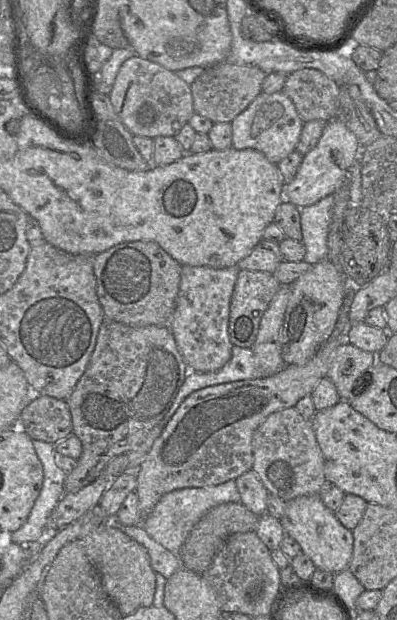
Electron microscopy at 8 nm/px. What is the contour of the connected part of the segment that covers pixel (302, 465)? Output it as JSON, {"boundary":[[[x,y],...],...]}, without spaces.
{"boundary":[[[295,407],[282,409],[270,414],[253,434],[253,466],[269,494],[285,502],[296,497],[319,494],[326,482],[325,458],[317,442],[312,421],[305,419]]]}

